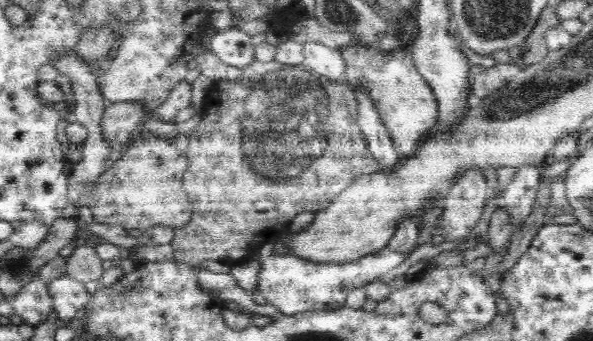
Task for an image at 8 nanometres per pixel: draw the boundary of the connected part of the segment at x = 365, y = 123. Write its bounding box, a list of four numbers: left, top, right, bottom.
[356,86,400,171]

